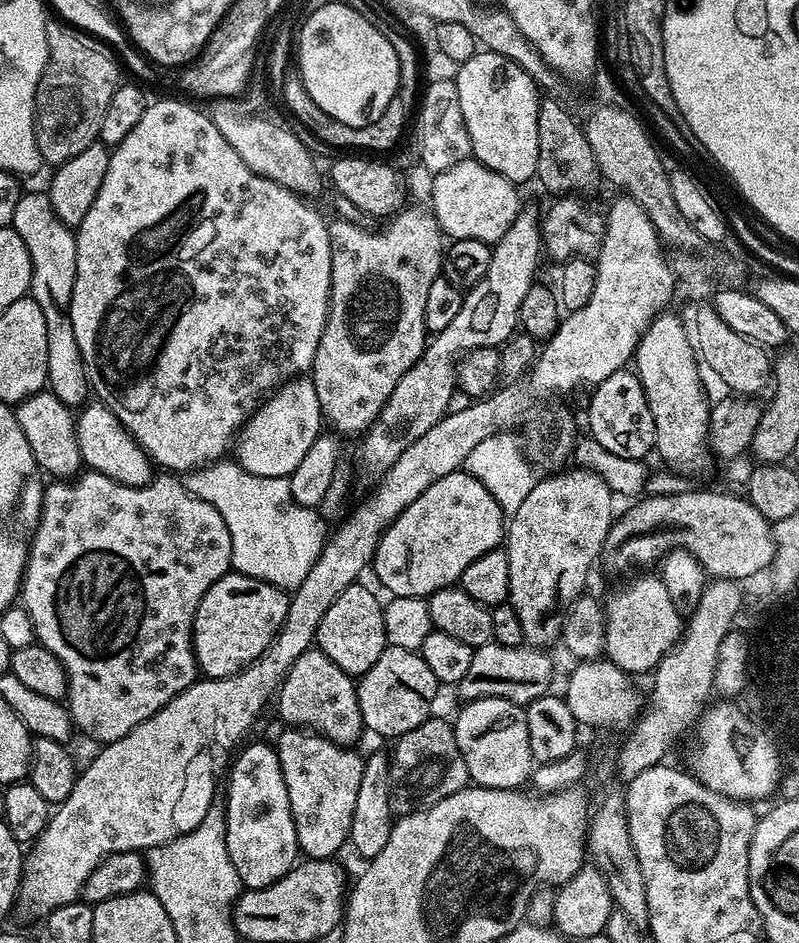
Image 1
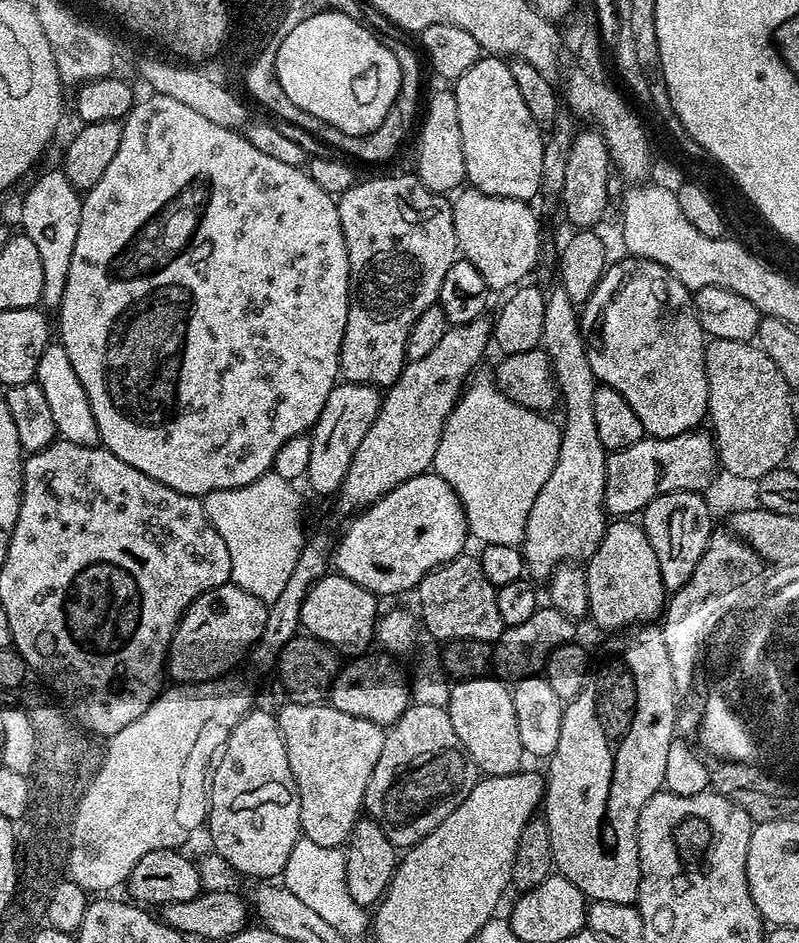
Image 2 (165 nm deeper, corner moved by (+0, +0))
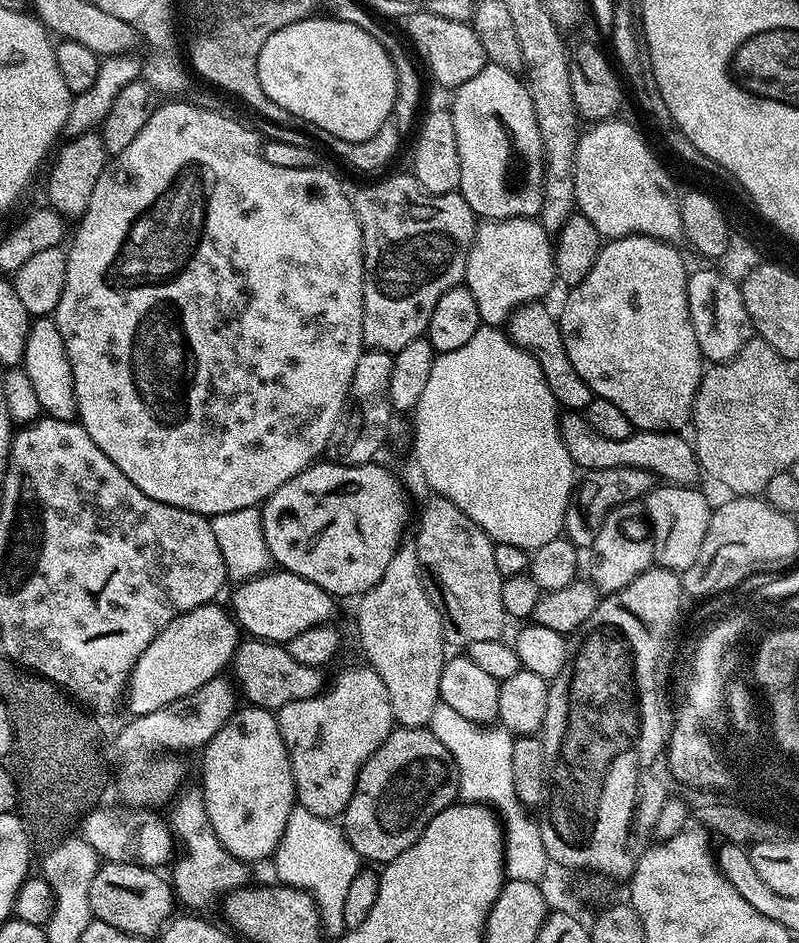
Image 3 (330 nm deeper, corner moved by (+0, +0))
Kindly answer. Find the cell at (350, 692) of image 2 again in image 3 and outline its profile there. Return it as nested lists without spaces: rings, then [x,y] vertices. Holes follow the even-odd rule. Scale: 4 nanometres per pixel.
[[[255,638],[241,639],[236,645],[236,654],[232,658],[230,665],[231,671],[236,671],[234,675],[235,683],[238,685],[238,692],[241,697],[244,696],[249,705],[253,708],[266,708],[269,710],[278,710],[286,706],[291,700],[305,700],[314,698],[325,691],[326,679],[324,672],[314,666],[302,666],[302,662],[297,662],[295,658],[290,658],[287,647],[283,644],[274,644],[271,640],[258,640]]]

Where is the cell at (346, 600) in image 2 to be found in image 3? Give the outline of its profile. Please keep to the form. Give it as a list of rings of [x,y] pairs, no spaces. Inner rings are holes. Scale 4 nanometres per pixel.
[[[269,570],[263,576],[237,583],[233,588],[236,589],[232,592],[230,611],[237,625],[249,637],[271,640],[274,644],[287,645],[288,640],[302,634],[302,630],[329,623],[336,612],[337,601],[331,594],[293,572]]]

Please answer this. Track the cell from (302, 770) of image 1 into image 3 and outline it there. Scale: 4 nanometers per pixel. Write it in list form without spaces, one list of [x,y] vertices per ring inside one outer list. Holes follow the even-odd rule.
[[[360,664],[342,669],[337,674],[336,681],[333,684],[331,681],[319,696],[291,700],[275,713],[292,763],[297,805],[326,820],[343,817],[346,806],[354,794],[354,786],[362,766],[368,761],[370,754],[374,754],[374,750],[378,750],[378,746],[386,742],[394,727],[390,698],[386,694],[386,682],[382,682],[382,678],[378,678],[378,674],[372,668]]]

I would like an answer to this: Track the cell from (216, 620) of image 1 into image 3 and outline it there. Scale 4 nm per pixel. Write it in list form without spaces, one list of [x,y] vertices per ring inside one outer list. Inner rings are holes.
[[[216,602],[203,604],[174,618],[174,622],[142,650],[142,658],[138,658],[128,679],[126,708],[128,704],[132,716],[162,710],[162,706],[170,706],[170,702],[194,694],[198,686],[206,686],[210,678],[221,675],[231,665],[242,632],[231,611],[218,605]]]

